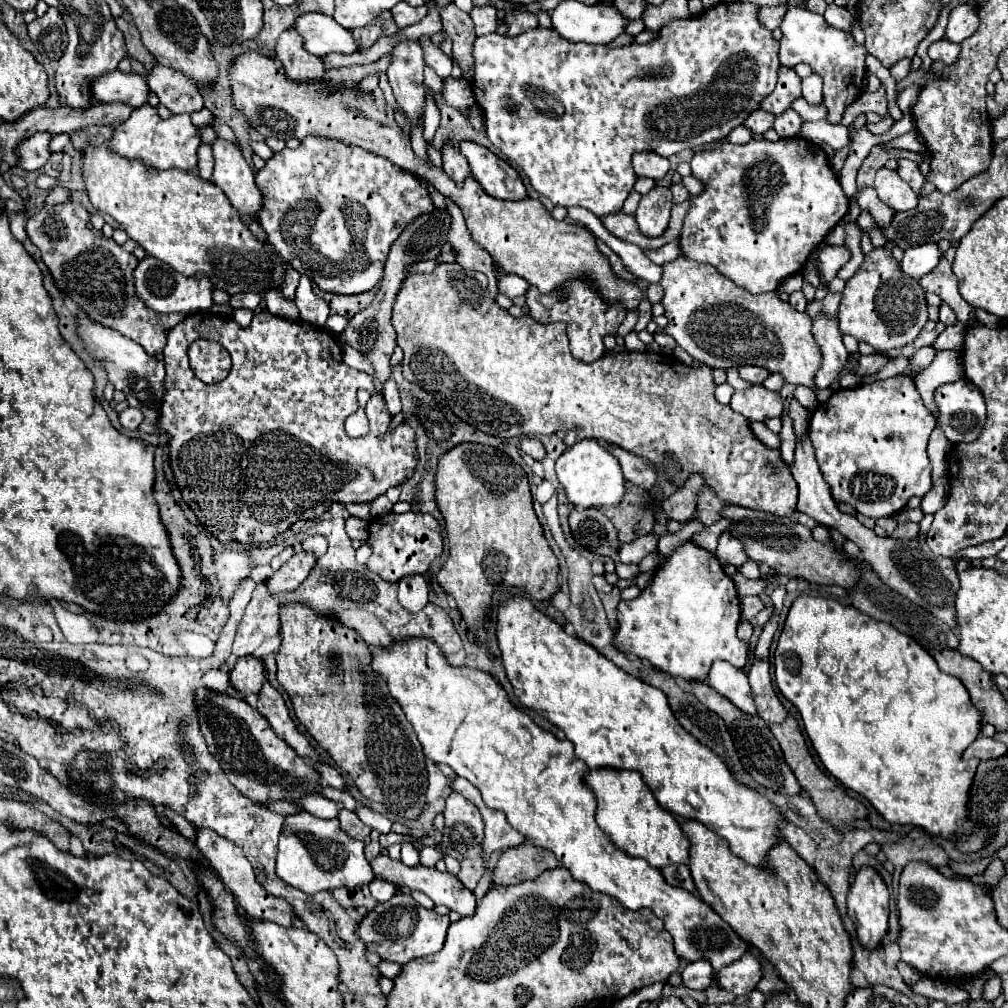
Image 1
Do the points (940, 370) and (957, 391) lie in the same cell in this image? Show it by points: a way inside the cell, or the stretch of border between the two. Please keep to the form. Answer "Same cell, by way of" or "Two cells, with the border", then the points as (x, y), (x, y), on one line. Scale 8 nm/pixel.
Two cells, with the border (934, 411), (933, 389), (939, 388), (941, 385), (947, 383), (957, 382), (958, 380), (961, 380), (963, 377), (965, 377)

